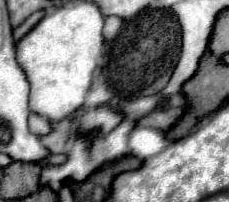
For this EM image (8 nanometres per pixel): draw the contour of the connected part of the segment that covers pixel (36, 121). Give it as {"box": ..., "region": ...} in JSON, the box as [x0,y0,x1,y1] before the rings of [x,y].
{"box":[29,113,53,137],"region":[[[31,113],[31,115],[29,115],[29,129],[31,129],[37,137],[45,137],[45,135],[51,133],[53,127],[51,127],[51,123],[49,123],[47,119],[43,119],[43,117]]]}

